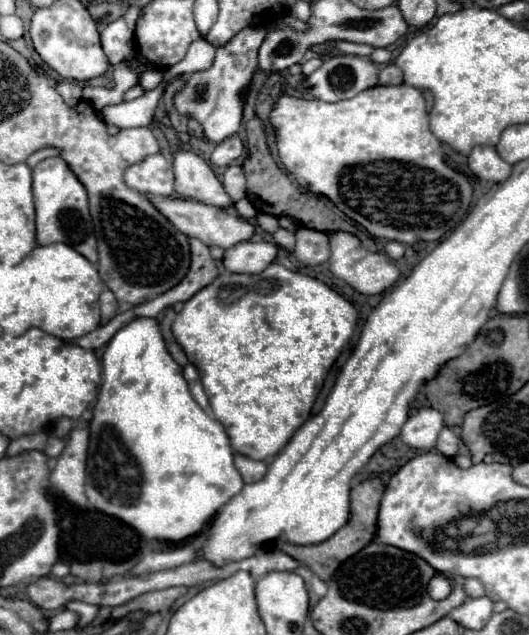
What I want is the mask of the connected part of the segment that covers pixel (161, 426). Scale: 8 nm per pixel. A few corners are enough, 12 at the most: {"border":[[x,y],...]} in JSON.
{"border":[[157,320],[107,344],[87,500],[183,542],[243,488]]}

